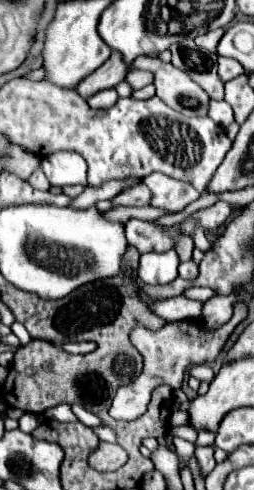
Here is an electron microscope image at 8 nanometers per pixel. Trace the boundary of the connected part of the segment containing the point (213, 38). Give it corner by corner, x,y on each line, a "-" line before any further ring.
211,30
211,32
207,32
207,34
197,36
197,38
195,38
195,44
197,44
199,48
207,48
207,50
213,52
213,50
217,48
221,36
223,36
223,30

